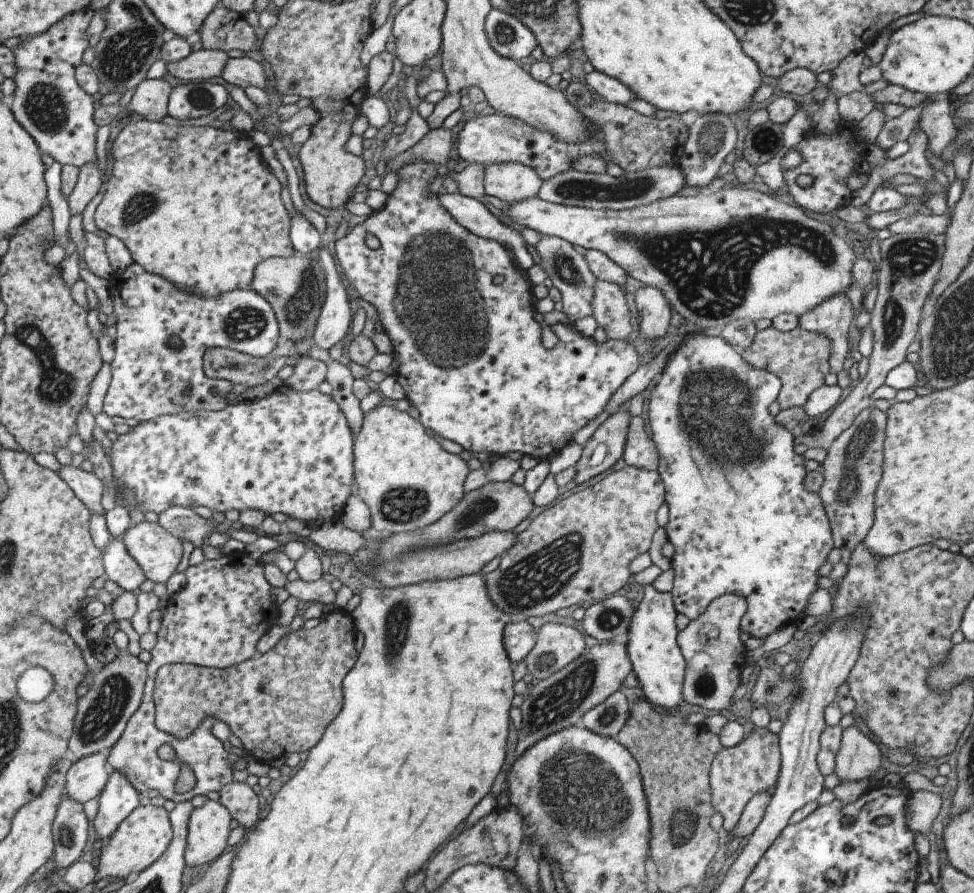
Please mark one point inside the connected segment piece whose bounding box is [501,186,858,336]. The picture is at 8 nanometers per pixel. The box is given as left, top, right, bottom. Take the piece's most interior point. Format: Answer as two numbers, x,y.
736,253

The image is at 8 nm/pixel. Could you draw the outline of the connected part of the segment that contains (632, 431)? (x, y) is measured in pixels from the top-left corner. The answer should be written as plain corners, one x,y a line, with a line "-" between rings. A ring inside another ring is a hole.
633,416
629,420
622,458
626,466
656,471
659,456
656,454
653,440
647,438
643,423
640,416

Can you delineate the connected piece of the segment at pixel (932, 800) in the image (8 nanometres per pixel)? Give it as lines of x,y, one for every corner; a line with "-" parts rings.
921,790
911,792
909,796
905,808
905,826
907,830
921,832
923,836
927,836
940,810
941,799
933,792

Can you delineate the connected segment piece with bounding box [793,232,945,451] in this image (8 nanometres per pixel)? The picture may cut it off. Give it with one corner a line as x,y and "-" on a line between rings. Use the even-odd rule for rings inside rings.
915,232
913,234
896,233
885,240
879,241
879,266
877,270
877,292
875,304
871,310
871,328
873,348
868,357
867,374
858,379
857,386
849,392
845,400
841,400
824,420
812,432
796,437
793,445
803,444
805,448
821,448
828,450
831,442
839,436
845,428
849,428
855,416
872,404
871,393
884,384
887,374
905,361
907,348
914,340
915,330
918,329
921,310
925,297
931,292
933,284
941,272
943,262
943,238
945,234
931,232

